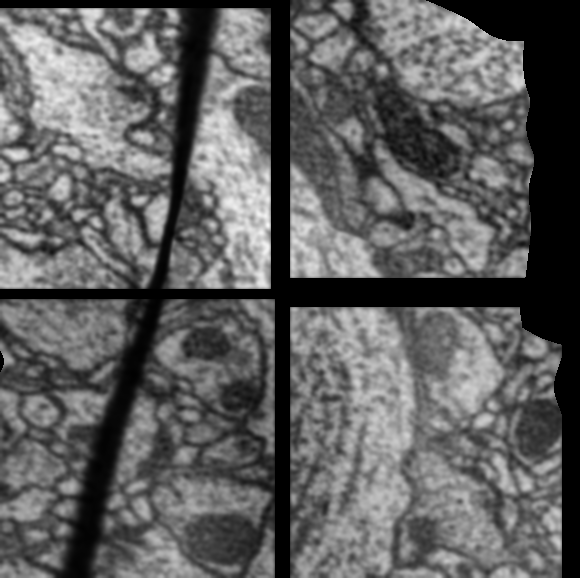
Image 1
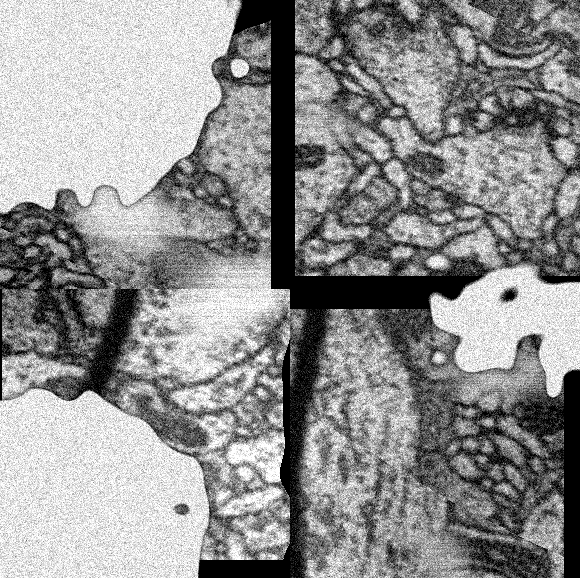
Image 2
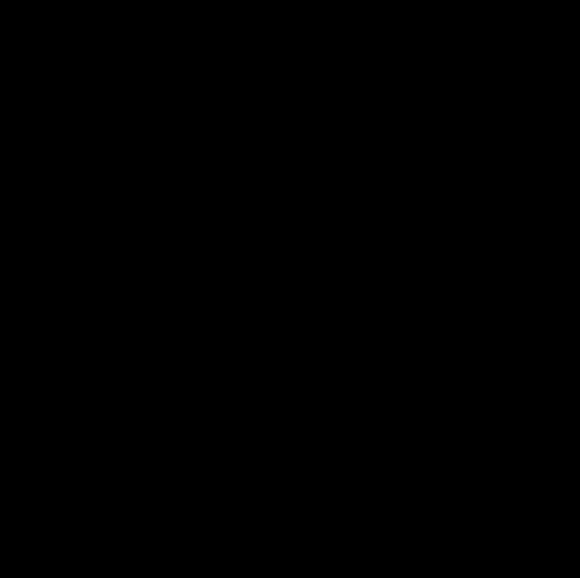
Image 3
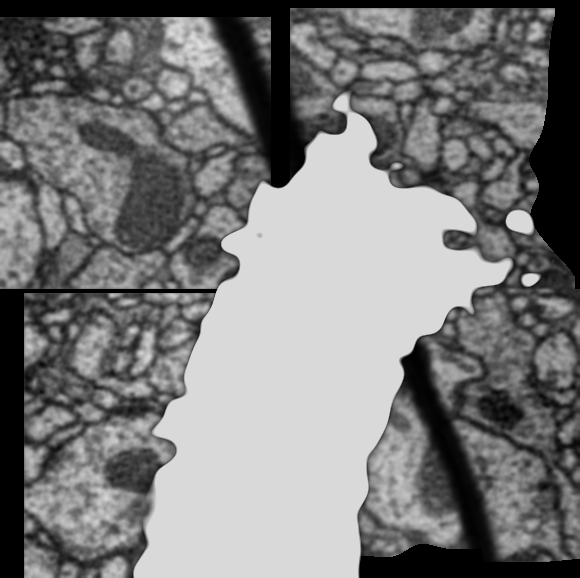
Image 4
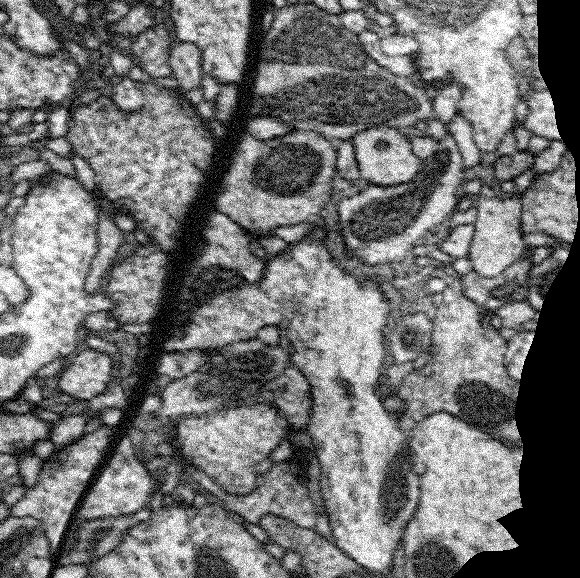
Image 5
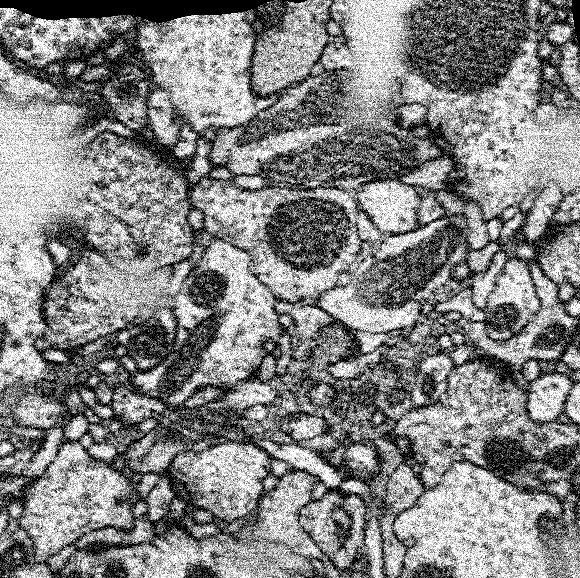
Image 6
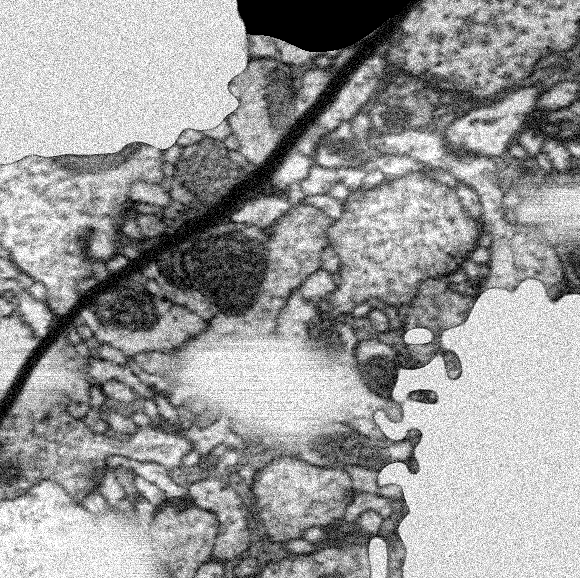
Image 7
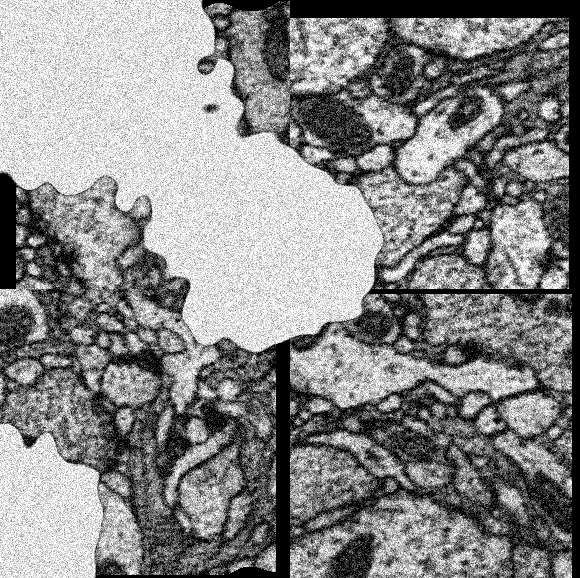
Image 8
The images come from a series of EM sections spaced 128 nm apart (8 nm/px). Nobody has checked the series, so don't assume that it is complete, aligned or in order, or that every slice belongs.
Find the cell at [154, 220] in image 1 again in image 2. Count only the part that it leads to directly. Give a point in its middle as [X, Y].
[184, 217]

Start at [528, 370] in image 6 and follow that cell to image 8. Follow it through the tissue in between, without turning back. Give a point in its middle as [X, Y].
[24, 372]

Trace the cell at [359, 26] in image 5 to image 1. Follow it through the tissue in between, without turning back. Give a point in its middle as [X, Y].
[471, 238]

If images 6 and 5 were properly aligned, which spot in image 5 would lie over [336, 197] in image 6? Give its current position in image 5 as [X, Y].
[308, 134]

